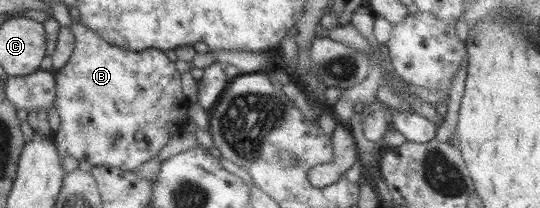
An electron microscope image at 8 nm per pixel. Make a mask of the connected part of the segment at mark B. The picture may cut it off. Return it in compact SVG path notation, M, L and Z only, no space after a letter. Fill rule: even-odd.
M72 21L69 27L70 31L72 31L72 37L74 37L74 48L72 48L72 54L68 62L56 71L55 77L54 103L60 117L59 128L53 133L57 145L56 149L61 157L70 155L72 159L87 161L92 166L106 165L133 172L145 161L152 159L152 157L157 157L158 152L166 145L170 136L174 135L174 133L182 132L185 124L189 121L189 117L186 115L188 101L181 92L180 75L176 71L176 65L166 57L161 49L148 48L140 51L132 51L130 49L116 47L116 45L110 45L108 41L100 39L96 33L92 33L90 29L86 29L80 22Z

